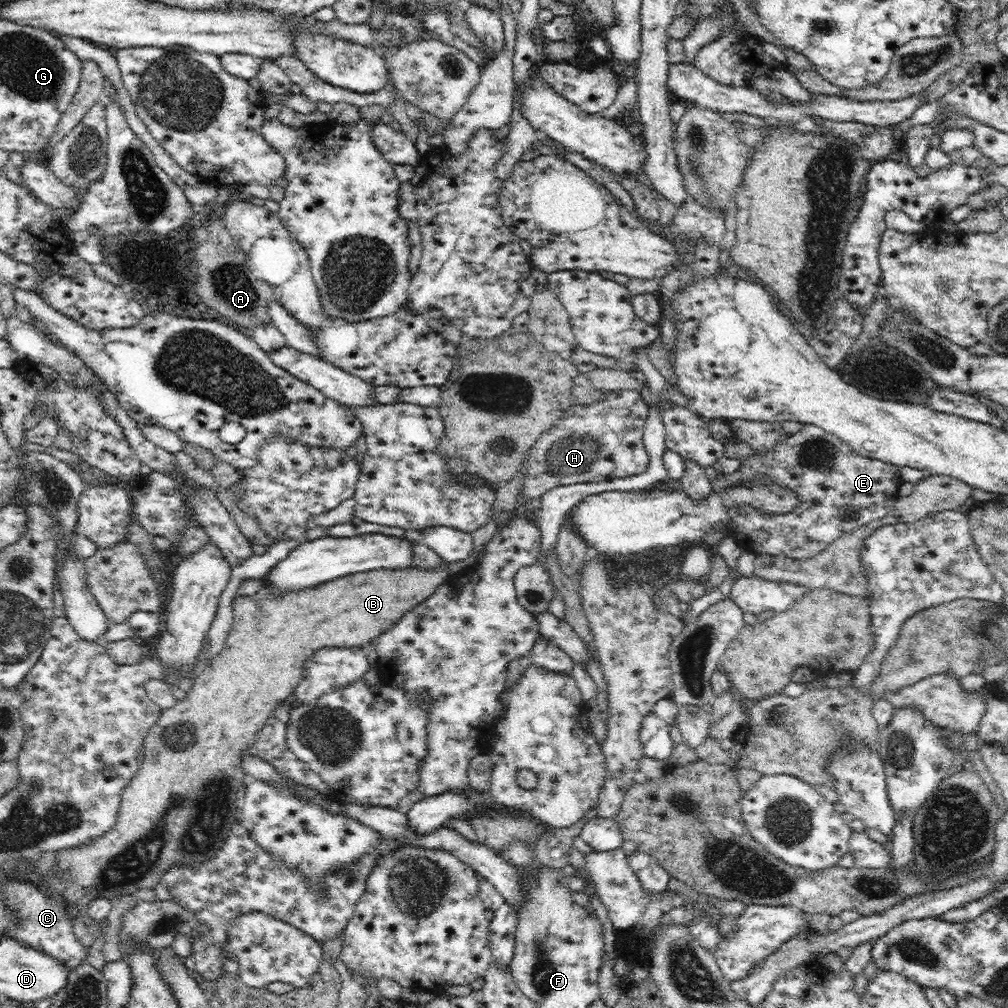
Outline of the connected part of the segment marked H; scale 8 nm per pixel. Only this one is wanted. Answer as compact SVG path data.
M635 390L606 391L607 397L596 404L573 404L552 428L542 432L522 458L525 472L517 510L526 501L538 506L542 494L557 486L582 482L633 478L642 474L649 464L643 443L643 430L648 416L649 399Z

